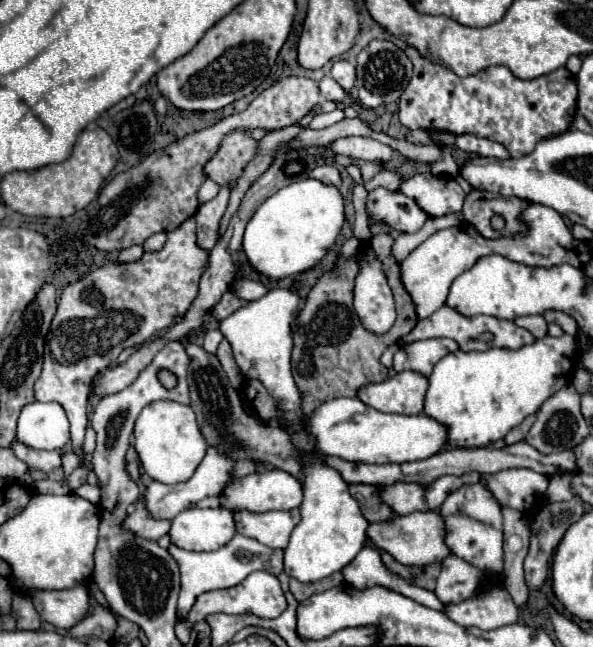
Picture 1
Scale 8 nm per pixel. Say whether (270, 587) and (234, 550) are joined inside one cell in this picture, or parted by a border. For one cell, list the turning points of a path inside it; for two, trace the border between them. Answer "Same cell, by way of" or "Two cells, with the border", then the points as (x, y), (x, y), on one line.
Two cells, with the border (188, 617), (196, 598), (204, 592), (237, 586), (252, 572), (258, 570), (265, 570), (277, 576)

